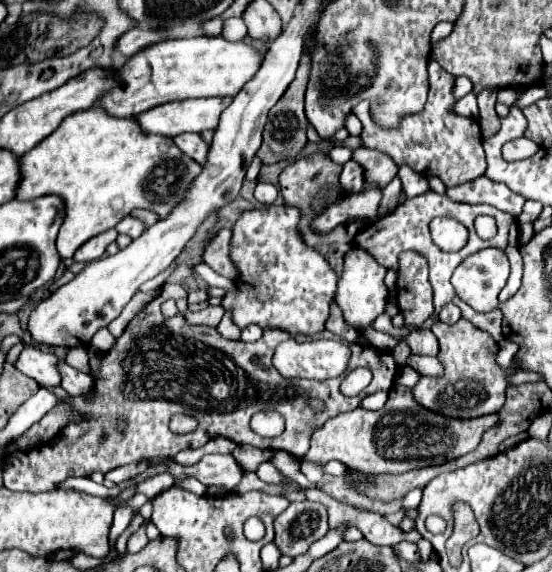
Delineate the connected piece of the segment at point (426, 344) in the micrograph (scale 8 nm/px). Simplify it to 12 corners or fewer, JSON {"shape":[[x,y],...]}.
{"shape":[[415,328],[402,339],[414,355],[438,355],[430,329]]}

